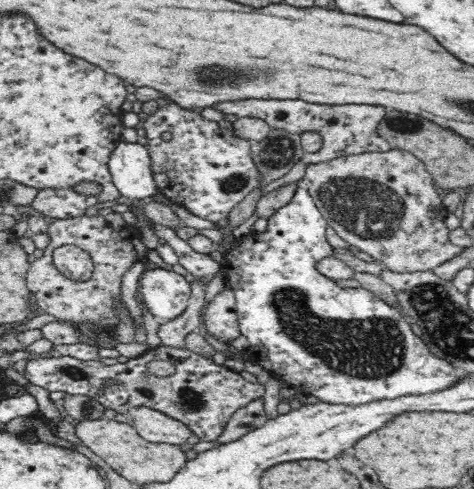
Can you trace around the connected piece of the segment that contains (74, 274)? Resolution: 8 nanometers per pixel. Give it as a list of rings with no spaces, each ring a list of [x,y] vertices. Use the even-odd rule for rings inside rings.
[[[62,245],[53,251],[53,262],[62,275],[74,281],[88,281],[94,269],[87,251],[76,245]]]

